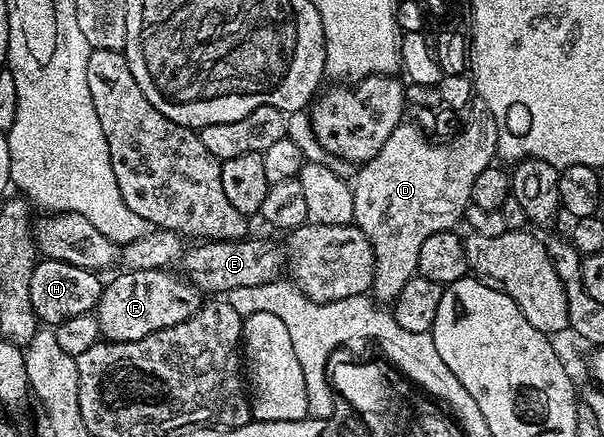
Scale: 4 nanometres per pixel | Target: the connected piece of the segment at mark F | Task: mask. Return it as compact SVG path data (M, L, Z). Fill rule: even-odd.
M170 269L123 270L122 275L107 282L96 308L101 338L112 343L140 341L140 337L180 325L180 321L188 321L188 317L195 315L204 302L203 296L185 277L172 272Z

